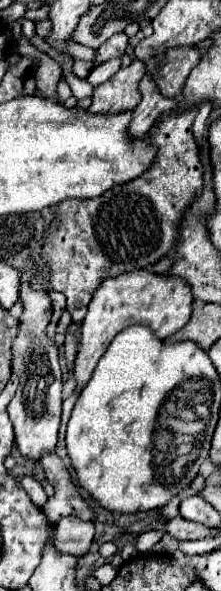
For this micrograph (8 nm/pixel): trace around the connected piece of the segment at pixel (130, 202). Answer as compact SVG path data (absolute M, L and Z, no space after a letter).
M197 108L165 116L145 138L157 148L153 164L135 180L113 186L97 198L69 198L59 204L59 214L45 236L41 258L51 264L49 288L63 292L73 322L81 322L87 306L105 278L115 278L137 268L151 268L177 244L177 224L185 206L203 186L199 148L191 126Z

